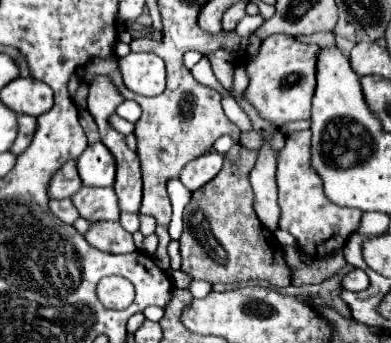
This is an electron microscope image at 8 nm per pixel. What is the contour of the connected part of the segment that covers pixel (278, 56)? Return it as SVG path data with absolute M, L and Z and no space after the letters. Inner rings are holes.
M273 34L261 42L255 56L245 58L245 70L249 76L249 86L243 98L259 112L259 116L271 122L275 128L287 122L309 120L311 116L311 96L315 90L315 56L319 46L309 46L297 42L293 36Z

